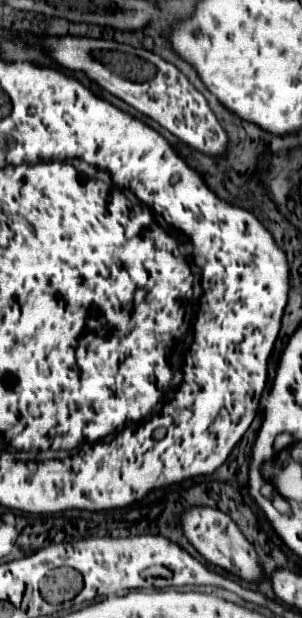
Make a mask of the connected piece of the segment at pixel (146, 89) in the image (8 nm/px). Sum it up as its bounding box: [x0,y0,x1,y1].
[45,37,229,157]

